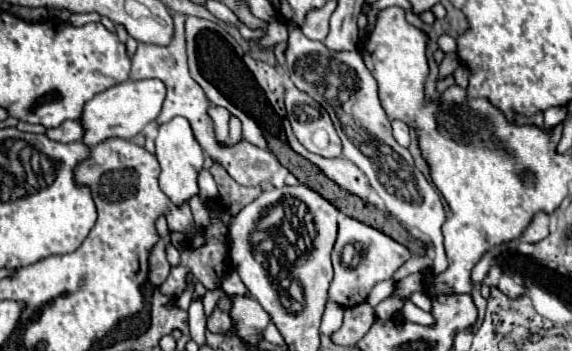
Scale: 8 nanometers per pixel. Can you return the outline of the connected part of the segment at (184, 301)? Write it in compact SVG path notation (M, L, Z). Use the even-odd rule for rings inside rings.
M188 275L188 287L186 288L186 291L182 293L182 295L176 298L176 305L179 308L187 311L191 303L193 291L194 285L192 284L192 275Z

